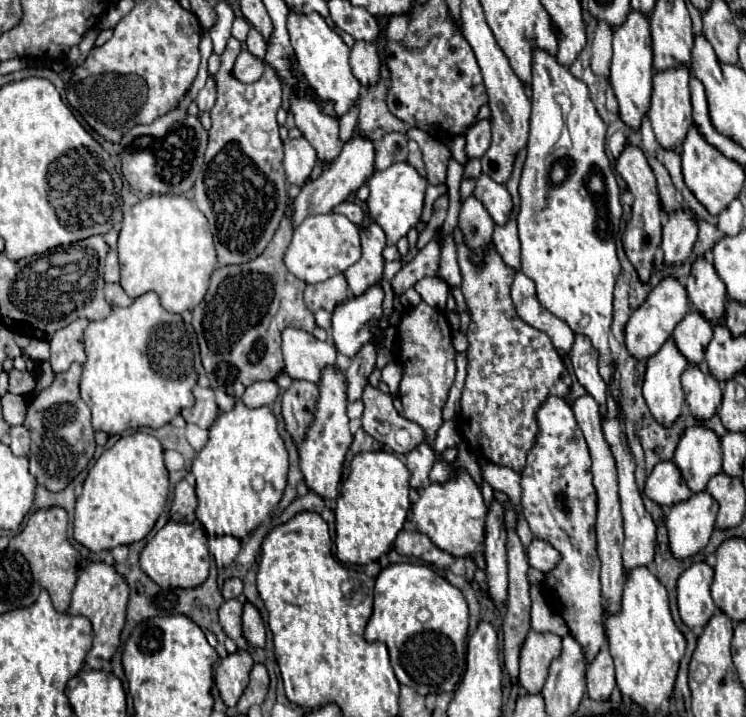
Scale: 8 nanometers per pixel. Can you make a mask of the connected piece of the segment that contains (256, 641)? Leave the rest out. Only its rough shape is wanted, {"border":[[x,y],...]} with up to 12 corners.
{"border":[[244,605],[242,635],[250,647],[264,647],[266,629],[258,609]]}

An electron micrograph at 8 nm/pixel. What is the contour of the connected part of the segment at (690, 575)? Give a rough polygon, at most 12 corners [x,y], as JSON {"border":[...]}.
{"border":[[694,563],[678,579],[684,625],[704,627],[718,613],[712,571]]}

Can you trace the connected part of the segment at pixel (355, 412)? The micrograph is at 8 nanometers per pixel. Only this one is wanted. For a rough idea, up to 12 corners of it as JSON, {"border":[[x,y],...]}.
{"border":[[361,400],[349,403],[347,415],[350,431],[361,427],[364,404]]}

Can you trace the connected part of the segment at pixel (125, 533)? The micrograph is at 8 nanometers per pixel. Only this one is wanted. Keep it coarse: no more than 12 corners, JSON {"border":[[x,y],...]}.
{"border":[[154,435],[104,451],[76,501],[90,551],[144,539],[166,507]]}

